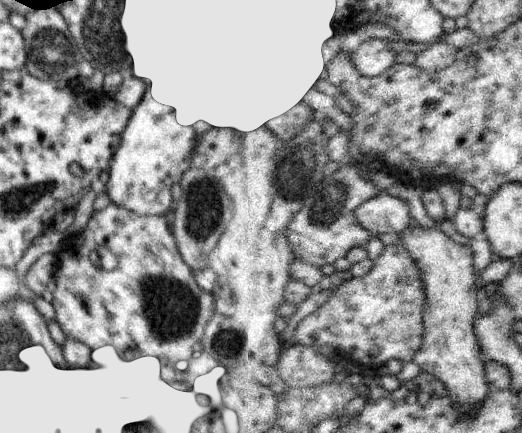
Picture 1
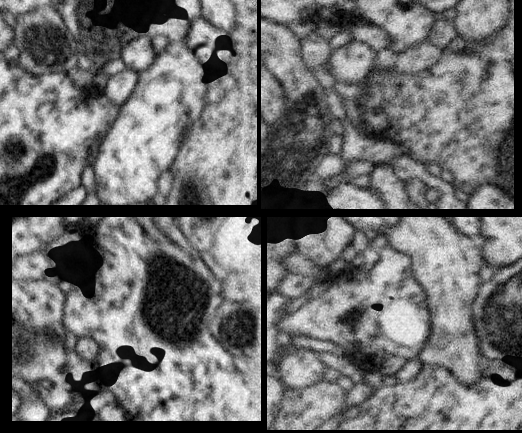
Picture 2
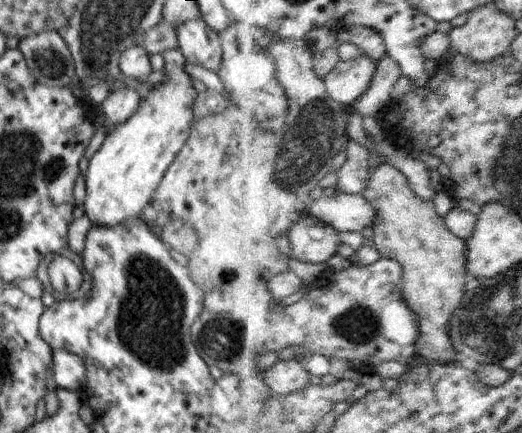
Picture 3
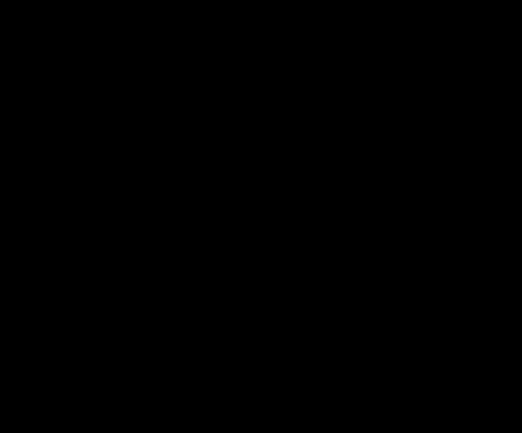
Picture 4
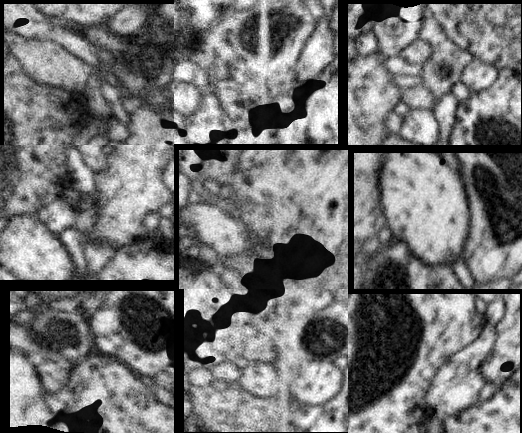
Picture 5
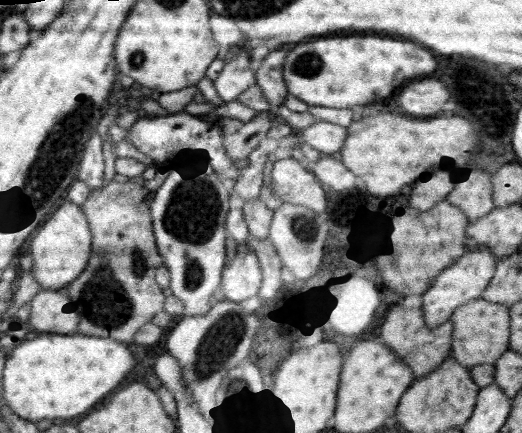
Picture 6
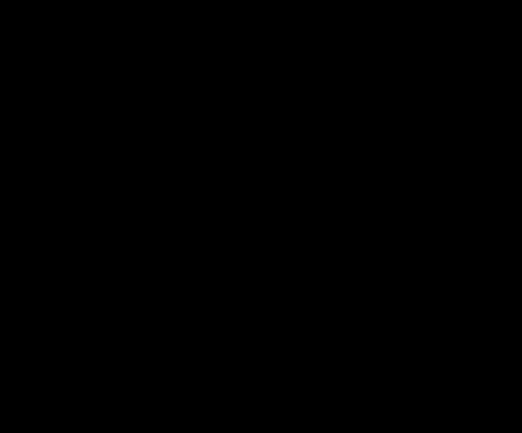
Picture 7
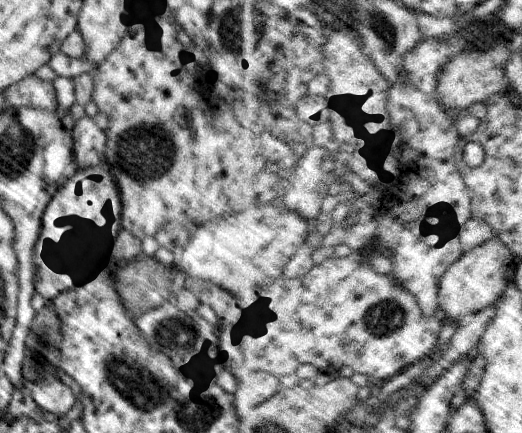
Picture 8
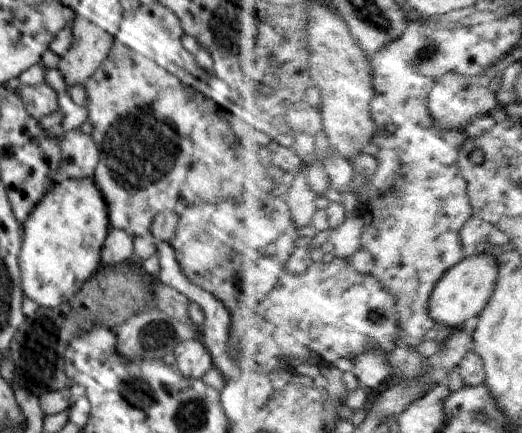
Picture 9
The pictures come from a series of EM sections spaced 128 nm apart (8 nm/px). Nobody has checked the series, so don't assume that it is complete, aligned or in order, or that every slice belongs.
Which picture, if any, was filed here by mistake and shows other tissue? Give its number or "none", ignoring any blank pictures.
6

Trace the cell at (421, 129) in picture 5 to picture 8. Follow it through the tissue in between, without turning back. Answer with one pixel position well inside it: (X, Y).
(89, 139)

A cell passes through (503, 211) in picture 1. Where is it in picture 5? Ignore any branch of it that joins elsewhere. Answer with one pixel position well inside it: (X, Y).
(28, 253)

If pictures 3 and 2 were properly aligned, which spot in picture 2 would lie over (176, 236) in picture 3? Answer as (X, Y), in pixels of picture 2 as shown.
(188, 224)

